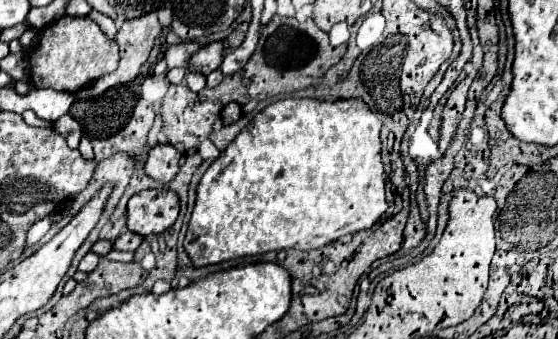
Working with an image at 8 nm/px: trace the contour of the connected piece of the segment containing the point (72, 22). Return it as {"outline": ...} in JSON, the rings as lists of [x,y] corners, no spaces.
{"outline":[[[62,16],[42,30],[36,50],[30,52],[30,80],[36,88],[76,92],[94,78],[112,72],[118,60],[116,42],[110,42],[92,18]]]}

